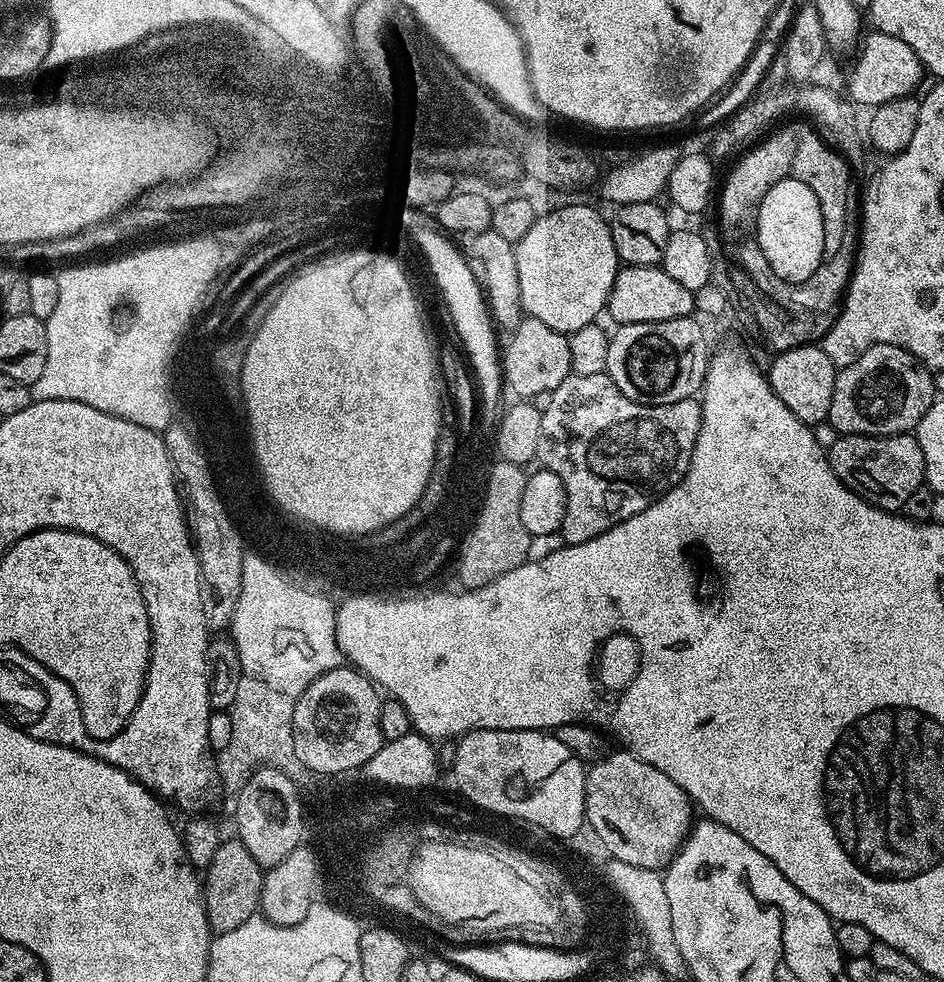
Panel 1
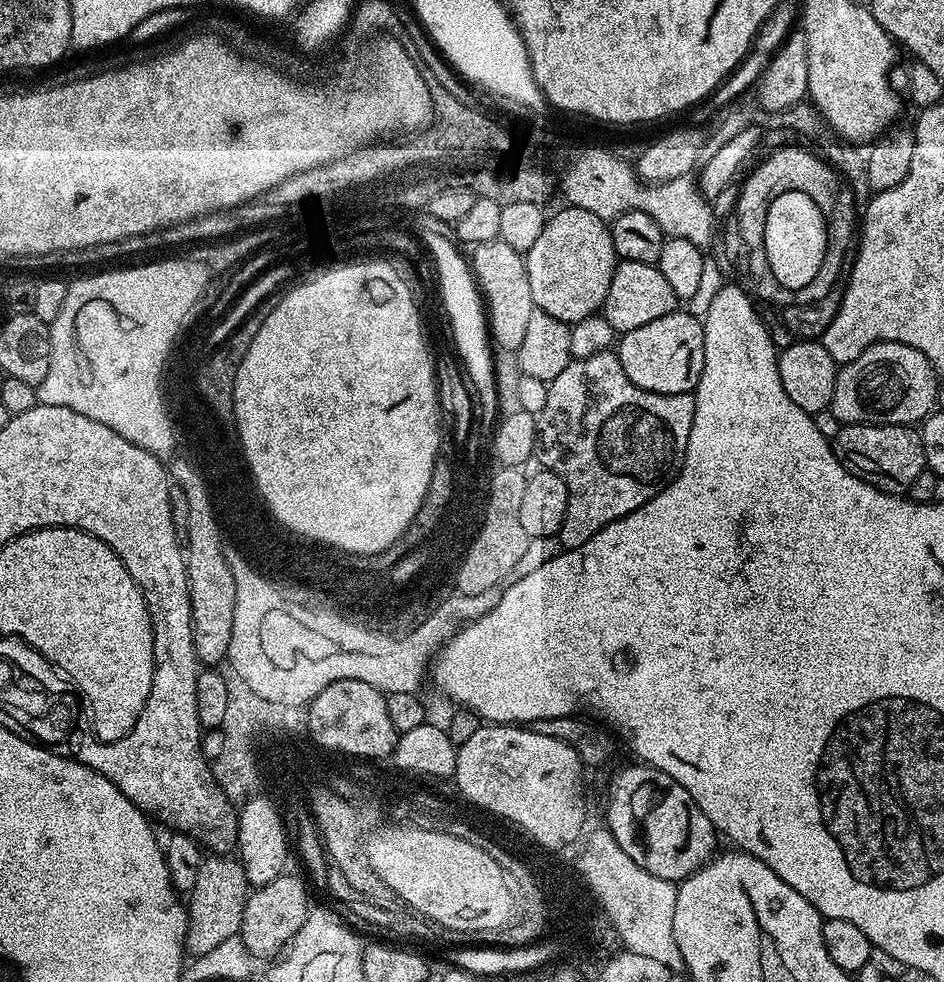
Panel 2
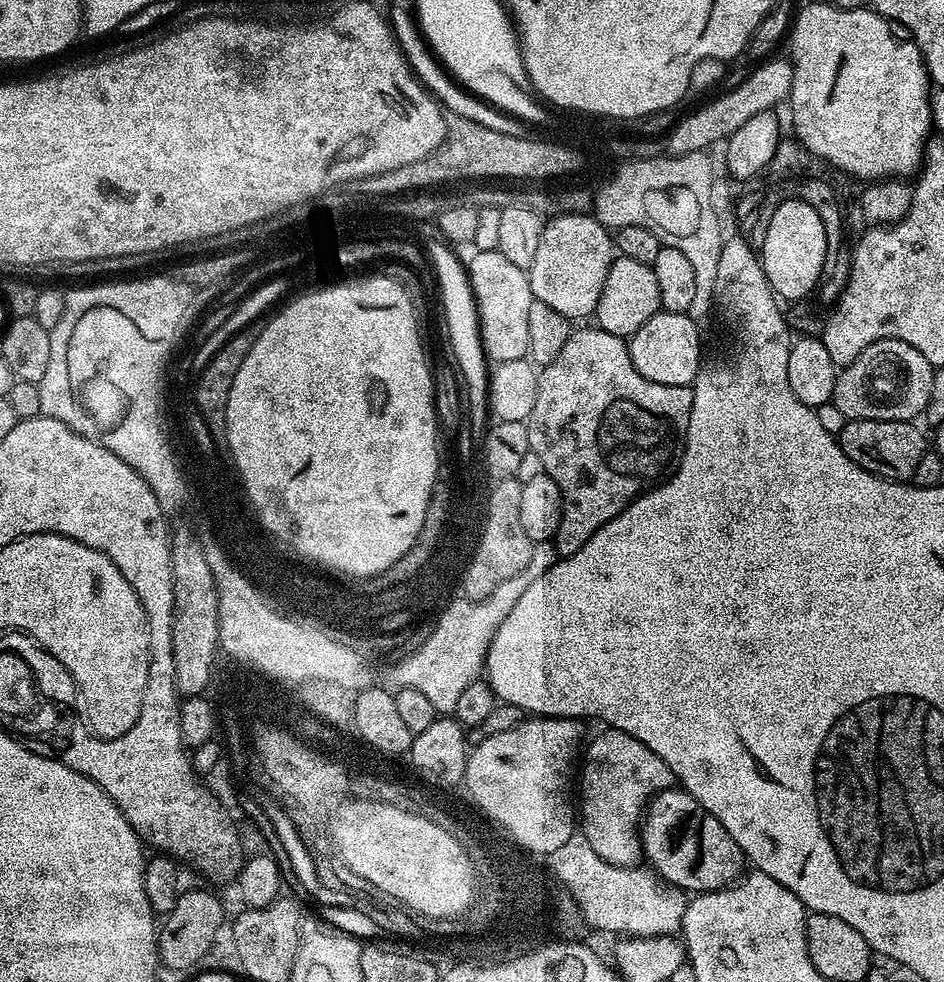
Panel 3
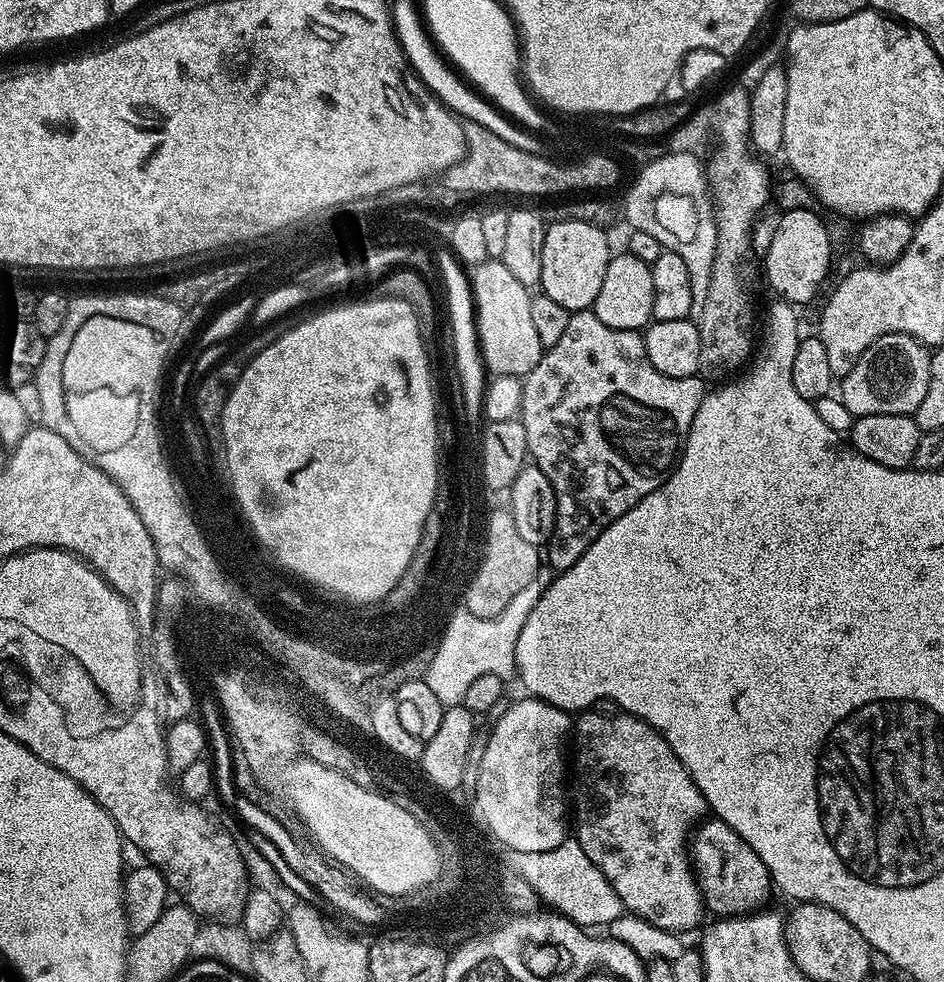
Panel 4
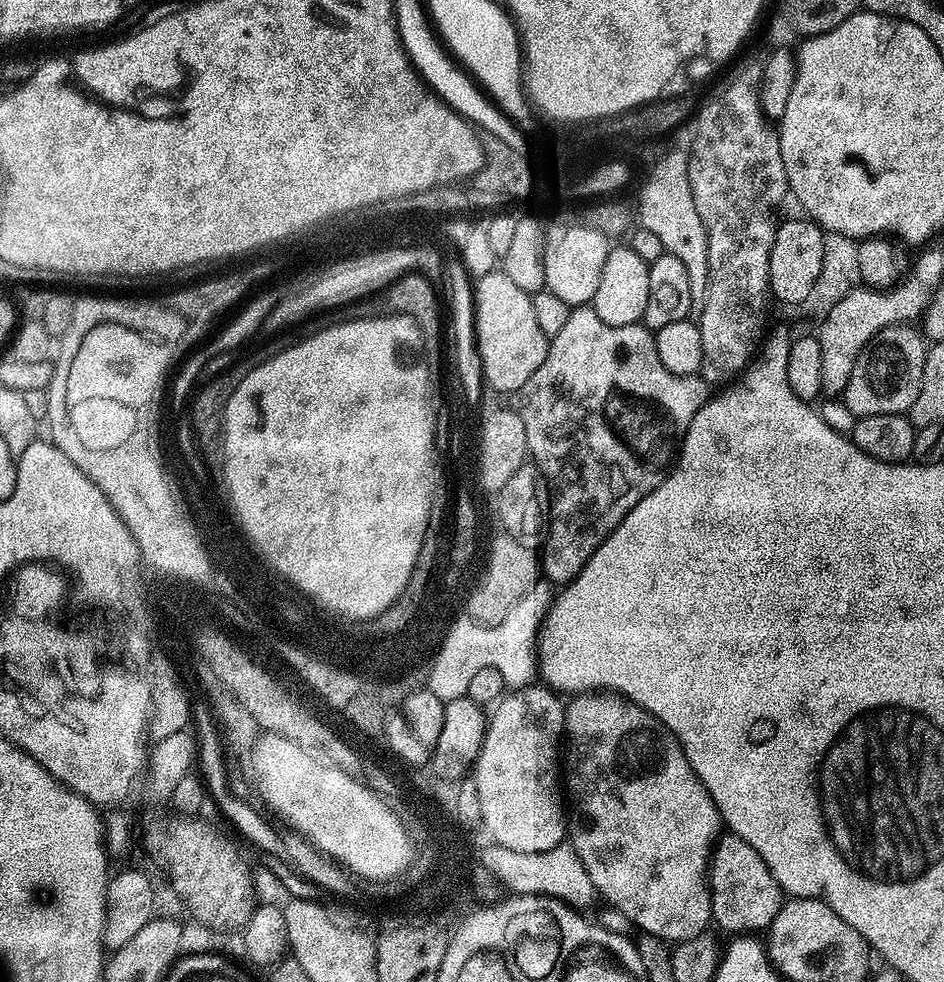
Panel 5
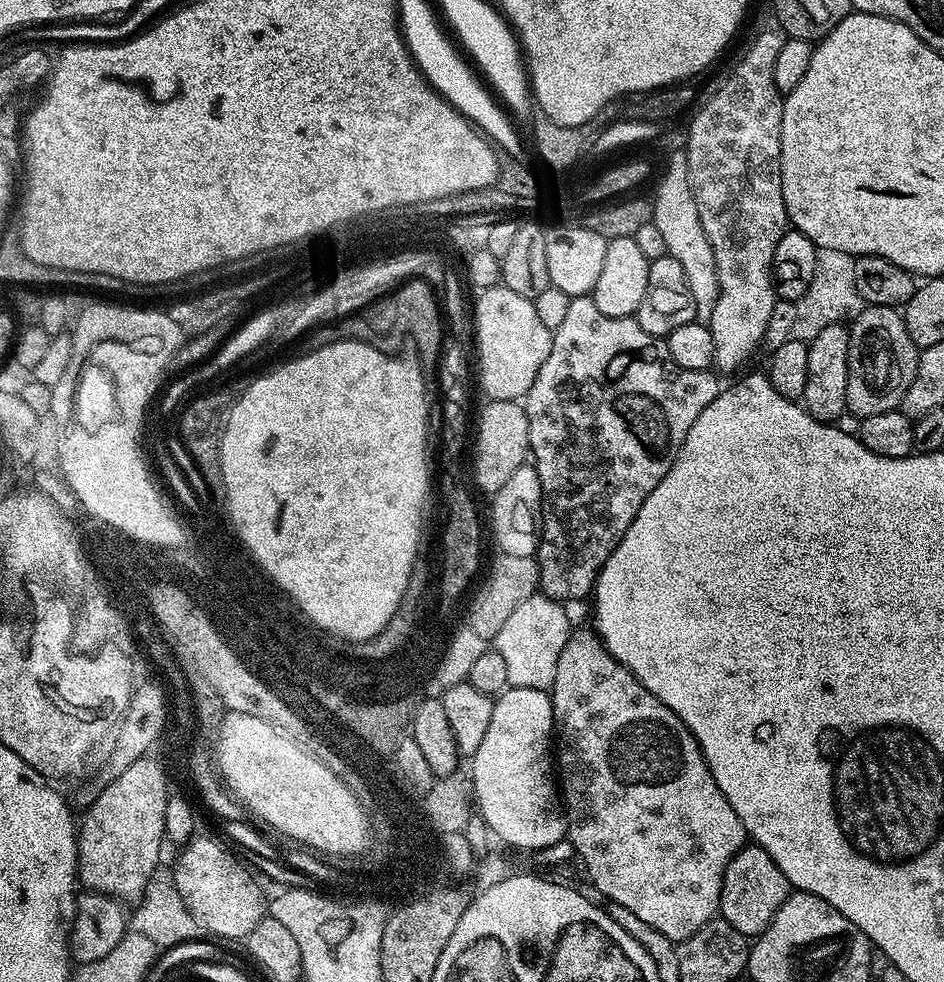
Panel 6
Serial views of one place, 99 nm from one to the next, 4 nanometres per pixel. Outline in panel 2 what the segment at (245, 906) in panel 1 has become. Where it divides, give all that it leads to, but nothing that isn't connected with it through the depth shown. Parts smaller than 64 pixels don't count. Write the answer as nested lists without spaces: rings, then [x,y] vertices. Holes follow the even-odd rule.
[[[212,854],[203,859],[196,880],[188,891],[186,907],[189,926],[185,949],[191,957],[208,954],[222,942],[235,939],[239,935],[242,910],[247,900],[250,885],[245,878],[245,870],[237,859],[224,854]]]

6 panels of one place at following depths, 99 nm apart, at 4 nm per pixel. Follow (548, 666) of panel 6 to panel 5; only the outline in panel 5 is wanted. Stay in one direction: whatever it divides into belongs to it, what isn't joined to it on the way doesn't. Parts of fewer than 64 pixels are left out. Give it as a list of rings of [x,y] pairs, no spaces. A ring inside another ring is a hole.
[[[542,578],[539,587],[532,592],[531,596],[523,600],[508,616],[507,623],[503,627],[496,628],[496,632],[484,632],[481,628],[464,628],[464,640],[462,638],[462,628],[456,628],[444,645],[442,656],[444,664],[450,664],[450,670],[462,670],[462,646],[464,646],[464,680],[462,684],[468,687],[470,678],[478,670],[492,666],[495,670],[500,670],[505,685],[509,689],[527,688],[533,683],[538,672],[538,633],[540,625],[544,623],[546,614],[552,608],[554,599],[554,588],[547,579]],[[553,591],[553,592],[552,592]],[[452,652],[452,658],[446,658]],[[458,664],[458,666],[456,666]],[[533,676],[533,680],[532,680]]]

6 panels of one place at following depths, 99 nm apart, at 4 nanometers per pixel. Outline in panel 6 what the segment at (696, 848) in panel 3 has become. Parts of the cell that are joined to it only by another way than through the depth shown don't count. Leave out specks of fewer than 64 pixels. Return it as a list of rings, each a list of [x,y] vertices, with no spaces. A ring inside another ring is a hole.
[[[749,843],[741,848],[740,853],[729,862],[728,868],[724,871],[724,885],[718,912],[741,934],[747,938],[755,938],[768,929],[774,914],[778,914],[782,902],[786,902],[789,895],[789,882],[782,874],[782,870],[778,870],[774,858],[770,858],[766,850]]]

